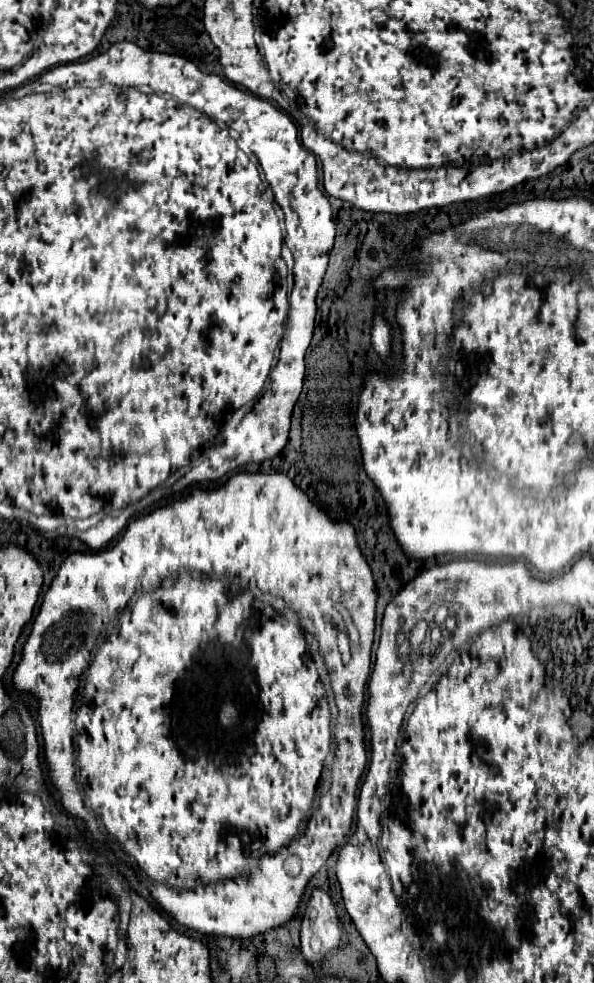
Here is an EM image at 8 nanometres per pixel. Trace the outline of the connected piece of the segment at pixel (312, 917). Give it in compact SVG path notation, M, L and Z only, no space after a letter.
M314 890L302 918L302 954L306 962L320 962L328 952L340 948L342 924L332 898L324 890Z

